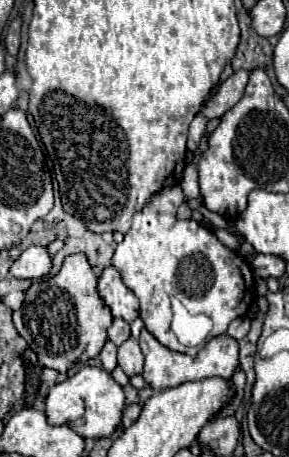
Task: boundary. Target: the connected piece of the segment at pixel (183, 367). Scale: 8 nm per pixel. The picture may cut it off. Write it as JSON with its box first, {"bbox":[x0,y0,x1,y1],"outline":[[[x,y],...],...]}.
{"bbox":[139,329,239,391],"outline":[[[145,329],[141,331],[139,343],[141,343],[141,351],[145,355],[143,379],[147,381],[147,385],[151,389],[157,389],[157,391],[167,389],[167,387],[175,387],[177,381],[179,383],[181,381],[197,381],[197,379],[205,379],[205,377],[225,377],[227,381],[231,381],[233,373],[239,369],[239,345],[229,335],[219,335],[219,337],[211,339],[195,357],[167,349]]]}

